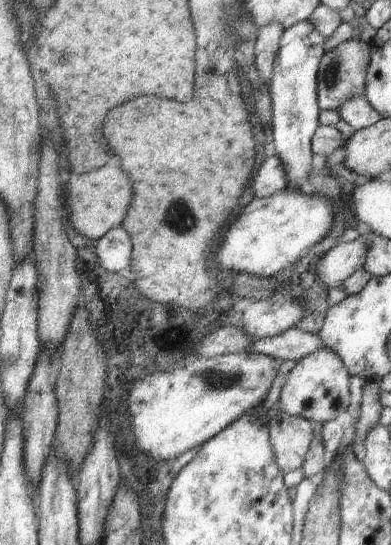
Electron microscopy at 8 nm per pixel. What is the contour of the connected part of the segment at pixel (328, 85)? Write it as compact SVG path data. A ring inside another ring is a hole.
M357 38L323 52L316 71L316 100L320 110L335 110L342 101L353 96L365 97L364 75L369 58L370 44Z

